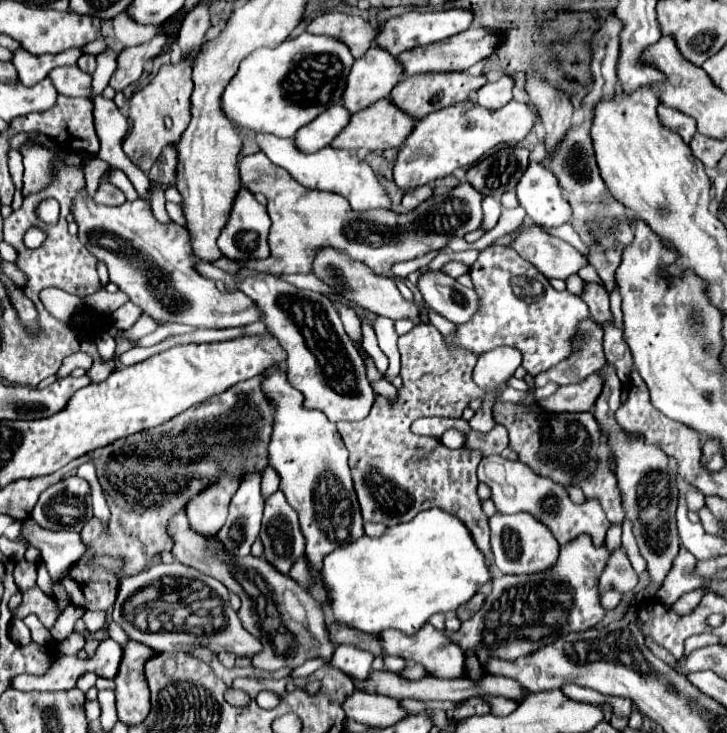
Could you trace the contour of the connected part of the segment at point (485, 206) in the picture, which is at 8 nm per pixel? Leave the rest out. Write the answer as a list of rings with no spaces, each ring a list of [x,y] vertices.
[[[486,197],[482,201],[482,211],[484,211],[484,219],[482,219],[482,225],[480,225],[482,231],[490,231],[490,229],[496,227],[498,217],[500,217],[500,209],[502,209],[500,201],[496,201],[492,197]]]

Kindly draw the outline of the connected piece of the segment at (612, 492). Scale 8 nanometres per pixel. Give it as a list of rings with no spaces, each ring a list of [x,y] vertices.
[[[606,457],[598,461],[594,475],[590,475],[590,479],[584,479],[580,483],[580,487],[584,489],[584,495],[588,499],[600,501],[610,523],[622,523],[624,521],[624,509],[620,503],[618,487],[616,487],[616,477],[610,471],[610,463]]]

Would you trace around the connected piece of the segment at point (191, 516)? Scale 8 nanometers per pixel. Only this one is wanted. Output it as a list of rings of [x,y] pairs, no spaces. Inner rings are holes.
[[[224,475],[188,503],[186,517],[194,531],[204,537],[214,537],[222,529],[238,481],[238,475]]]

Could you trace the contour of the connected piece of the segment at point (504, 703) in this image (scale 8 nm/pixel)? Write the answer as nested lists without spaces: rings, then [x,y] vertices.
[[[484,697],[486,701],[492,701],[492,711],[496,715],[508,715],[514,711],[514,707],[518,707],[518,701],[514,699],[504,699],[504,697]]]

